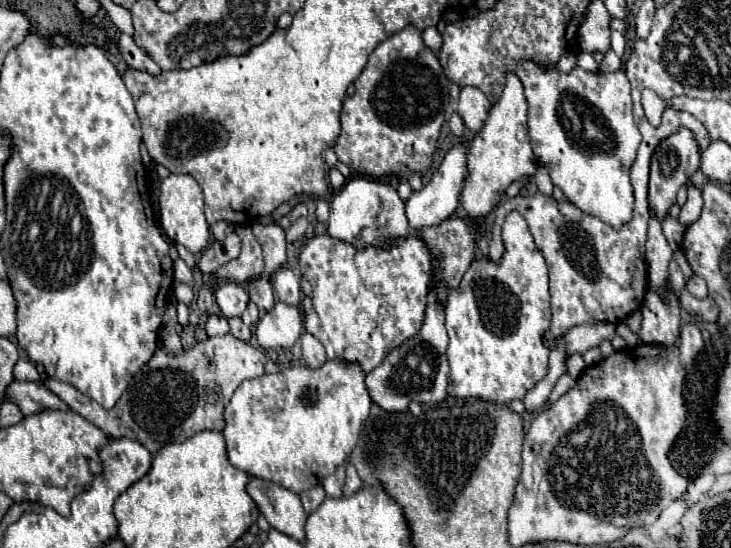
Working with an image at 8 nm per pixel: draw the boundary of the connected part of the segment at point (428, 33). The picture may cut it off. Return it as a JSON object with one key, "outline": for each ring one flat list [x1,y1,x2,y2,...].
{"outline":[[428,27,428,29,422,33,422,39,424,39,424,45,430,47,434,53,440,51,440,39,442,39,442,35,438,33,436,27]]}

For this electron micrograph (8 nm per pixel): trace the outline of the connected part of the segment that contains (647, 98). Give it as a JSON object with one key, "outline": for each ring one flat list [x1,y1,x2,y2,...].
{"outline":[[646,89,642,93,642,107,644,107,644,113,652,125,656,125,660,121,660,115,666,105,668,105,668,101,660,99,652,89]]}

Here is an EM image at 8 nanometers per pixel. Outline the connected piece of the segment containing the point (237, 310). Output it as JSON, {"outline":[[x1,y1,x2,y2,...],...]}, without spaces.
{"outline":[[224,283,224,285,218,285,216,291,216,303,222,311,224,317,240,317,248,305,248,293,238,285,238,283]]}

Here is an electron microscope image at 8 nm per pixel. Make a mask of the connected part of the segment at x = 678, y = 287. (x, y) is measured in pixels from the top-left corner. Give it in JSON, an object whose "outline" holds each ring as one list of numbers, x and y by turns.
{"outline":[[670,261,670,283,672,283,672,291,674,291,676,299,680,299,680,295,682,295,682,289,684,289,686,281,684,281,682,271,680,271,680,267,676,265,676,261]]}

